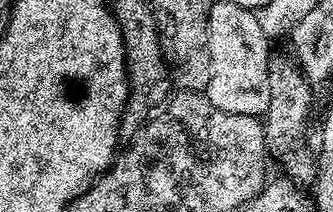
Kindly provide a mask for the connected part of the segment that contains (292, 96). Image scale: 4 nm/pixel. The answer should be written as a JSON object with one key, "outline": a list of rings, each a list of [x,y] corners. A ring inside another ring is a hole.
{"outline":[[[272,54],[269,61],[269,109],[265,116],[265,130],[267,133],[267,146],[270,154],[275,155],[283,162],[286,178],[300,184],[311,185],[315,181],[317,159],[314,154],[307,155],[303,148],[303,126],[310,117],[311,90],[313,84],[304,75],[299,64],[290,54]]]}

